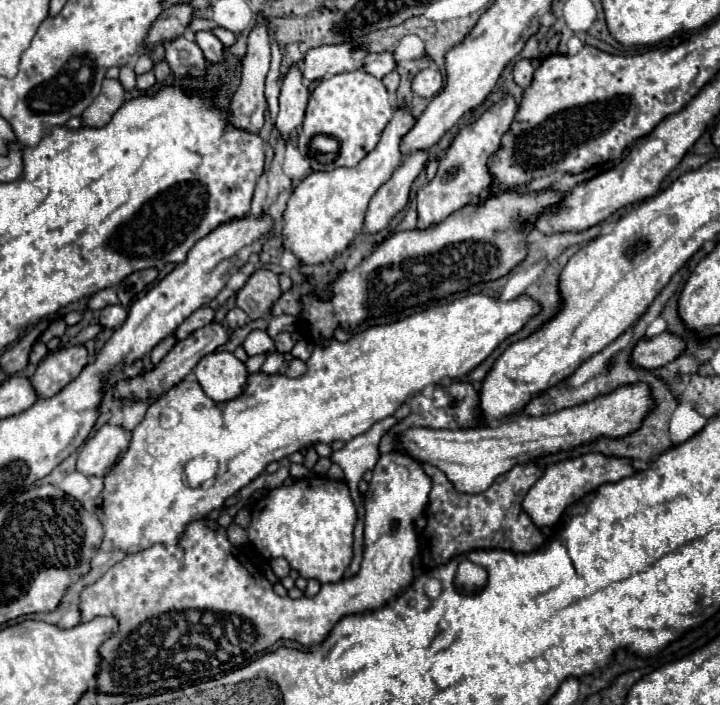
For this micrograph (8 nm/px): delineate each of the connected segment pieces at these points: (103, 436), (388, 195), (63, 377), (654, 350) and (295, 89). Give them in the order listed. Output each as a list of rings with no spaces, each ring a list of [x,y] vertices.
[[[104,424],[80,448],[76,470],[84,476],[106,476],[108,470],[116,464],[116,460],[128,450],[130,438],[130,430],[124,430],[122,426]]]
[[[414,152],[402,162],[402,166],[392,174],[392,178],[380,186],[380,190],[370,200],[364,218],[364,230],[368,234],[376,234],[388,228],[390,220],[404,210],[404,206],[408,204],[410,186],[426,166],[426,160],[428,160],[428,152]]]
[[[84,346],[52,352],[38,364],[34,376],[30,378],[32,388],[36,390],[38,398],[50,398],[60,392],[68,382],[72,382],[86,364],[88,352]]]
[[[662,332],[654,338],[640,340],[632,352],[630,364],[636,368],[648,368],[648,370],[662,368],[672,360],[676,360],[684,350],[686,350],[686,344],[680,336],[672,332]]]
[[[290,68],[280,90],[280,112],[276,116],[276,130],[286,142],[292,140],[302,126],[308,104],[308,86],[296,68]]]

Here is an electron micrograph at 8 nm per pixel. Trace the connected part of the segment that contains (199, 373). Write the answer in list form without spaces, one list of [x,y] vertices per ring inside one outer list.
[[[214,352],[204,356],[196,364],[194,376],[202,390],[216,402],[236,400],[248,384],[246,364],[232,352]]]

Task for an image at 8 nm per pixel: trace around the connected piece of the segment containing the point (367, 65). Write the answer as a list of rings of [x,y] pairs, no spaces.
[[[382,52],[382,54],[372,54],[368,56],[368,60],[364,62],[364,70],[376,78],[384,78],[388,72],[392,72],[396,68],[396,60],[394,54],[390,52]]]

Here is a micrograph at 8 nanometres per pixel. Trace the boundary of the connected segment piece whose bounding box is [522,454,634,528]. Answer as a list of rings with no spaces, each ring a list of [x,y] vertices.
[[[584,454],[578,458],[568,458],[564,462],[558,462],[554,466],[548,466],[540,480],[530,488],[526,498],[522,500],[522,510],[530,516],[530,520],[542,528],[542,526],[556,526],[564,510],[578,500],[578,492],[592,492],[600,484],[608,482],[620,482],[626,476],[632,476],[632,462],[626,458],[608,458],[602,454]]]

